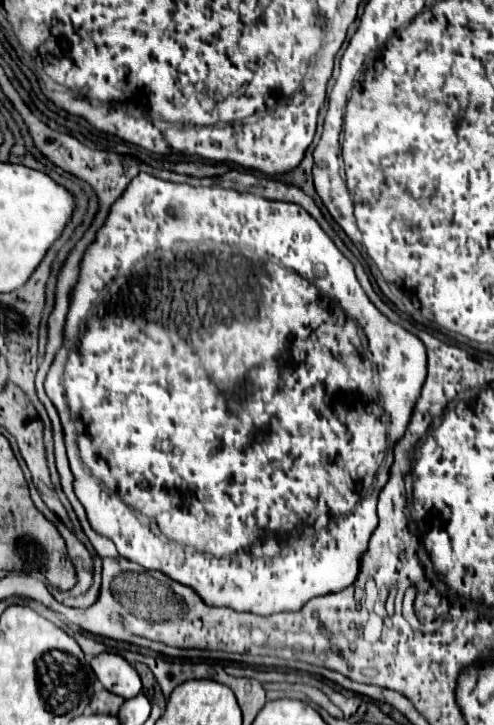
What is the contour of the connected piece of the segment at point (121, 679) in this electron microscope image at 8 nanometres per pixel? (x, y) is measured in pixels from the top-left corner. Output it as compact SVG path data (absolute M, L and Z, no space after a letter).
M102 652L90 660L90 666L108 692L120 694L122 698L134 698L140 694L140 676L120 654Z

